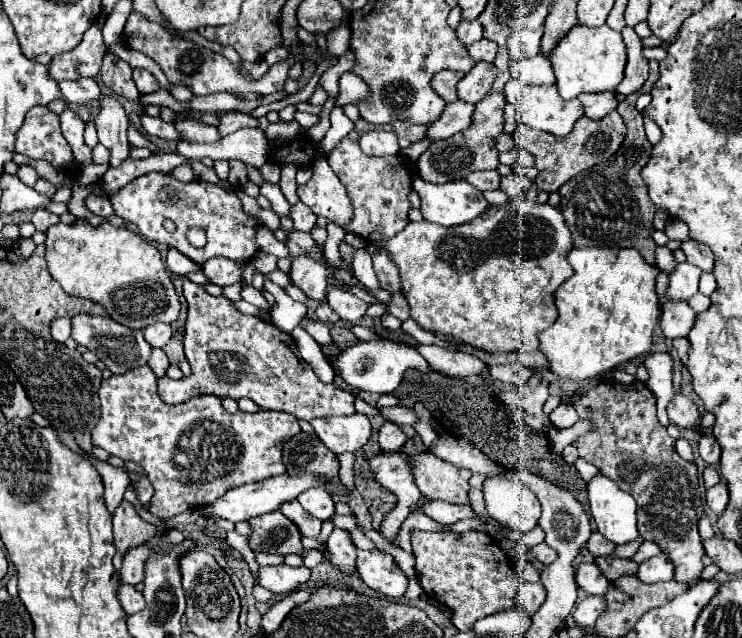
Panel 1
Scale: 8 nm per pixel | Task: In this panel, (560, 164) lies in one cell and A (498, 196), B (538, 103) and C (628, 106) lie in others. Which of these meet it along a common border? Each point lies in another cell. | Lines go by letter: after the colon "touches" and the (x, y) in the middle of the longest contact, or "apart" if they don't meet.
A: apart
B: touches (574, 124)
C: touches (607, 159)

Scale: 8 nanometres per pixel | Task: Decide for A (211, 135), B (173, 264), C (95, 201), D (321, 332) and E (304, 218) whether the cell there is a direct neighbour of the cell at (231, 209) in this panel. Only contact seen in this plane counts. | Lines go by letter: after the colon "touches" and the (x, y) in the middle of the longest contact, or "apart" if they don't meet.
A: apart
B: touches (186, 255)
C: touches (111, 205)
D: apart
E: apart

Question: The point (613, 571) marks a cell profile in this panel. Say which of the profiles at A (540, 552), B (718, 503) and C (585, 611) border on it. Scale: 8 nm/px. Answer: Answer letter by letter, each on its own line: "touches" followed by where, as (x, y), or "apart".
A: apart
B: apart
C: apart

